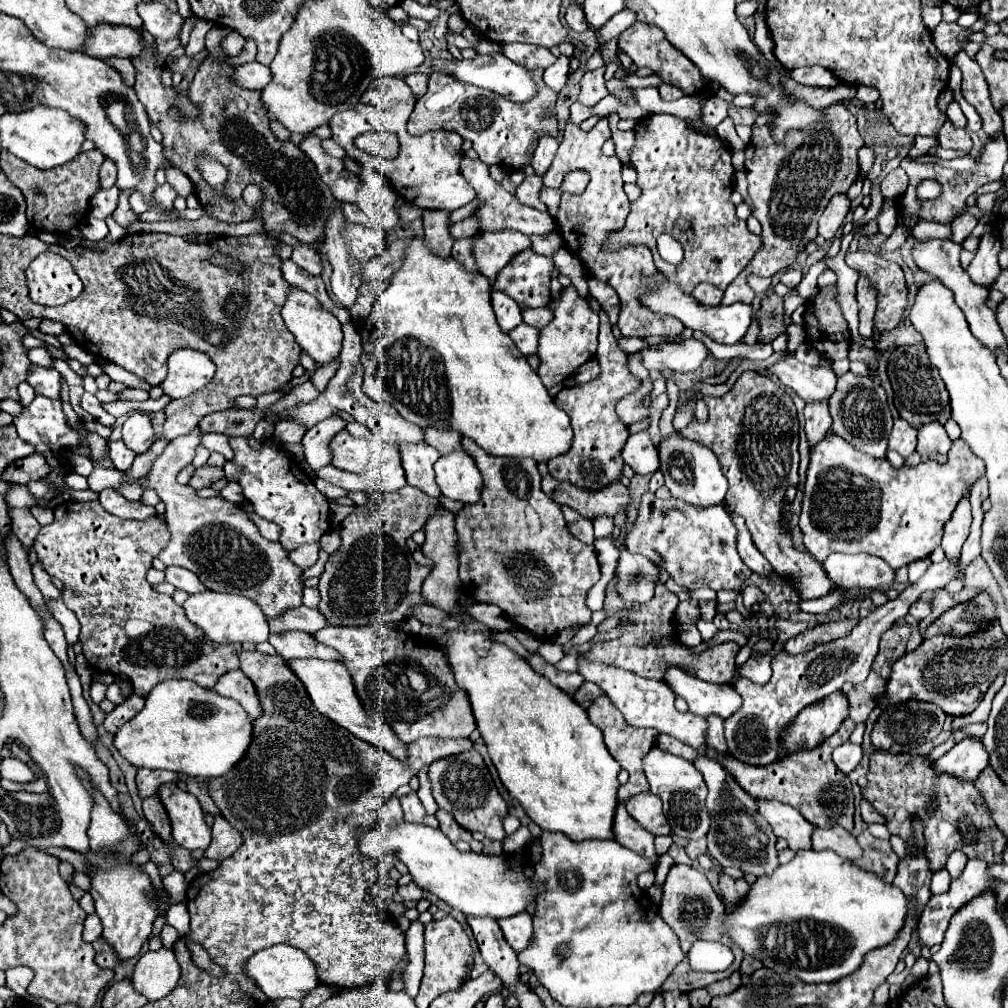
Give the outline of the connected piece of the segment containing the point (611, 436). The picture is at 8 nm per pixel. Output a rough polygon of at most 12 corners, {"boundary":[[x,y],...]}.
{"boundary":[[600,311],[600,375],[562,389],[568,453],[560,481],[596,489],[622,475],[628,439],[614,407],[642,385]]}

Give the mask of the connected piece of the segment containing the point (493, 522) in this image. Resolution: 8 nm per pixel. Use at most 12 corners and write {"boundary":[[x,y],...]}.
{"boundary":[[462,437],[460,581],[538,637],[590,621],[600,579],[536,461]]}

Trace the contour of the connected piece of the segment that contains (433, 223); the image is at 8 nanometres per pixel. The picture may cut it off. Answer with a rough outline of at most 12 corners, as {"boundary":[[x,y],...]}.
{"boundary":[[424,211],[426,243],[440,257],[454,245],[448,211]]}

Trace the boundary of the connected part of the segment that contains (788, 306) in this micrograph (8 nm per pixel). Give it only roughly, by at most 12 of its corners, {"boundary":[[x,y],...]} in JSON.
{"boundary":[[796,288],[784,297],[784,324],[786,330],[793,324],[793,310],[805,301]]}

